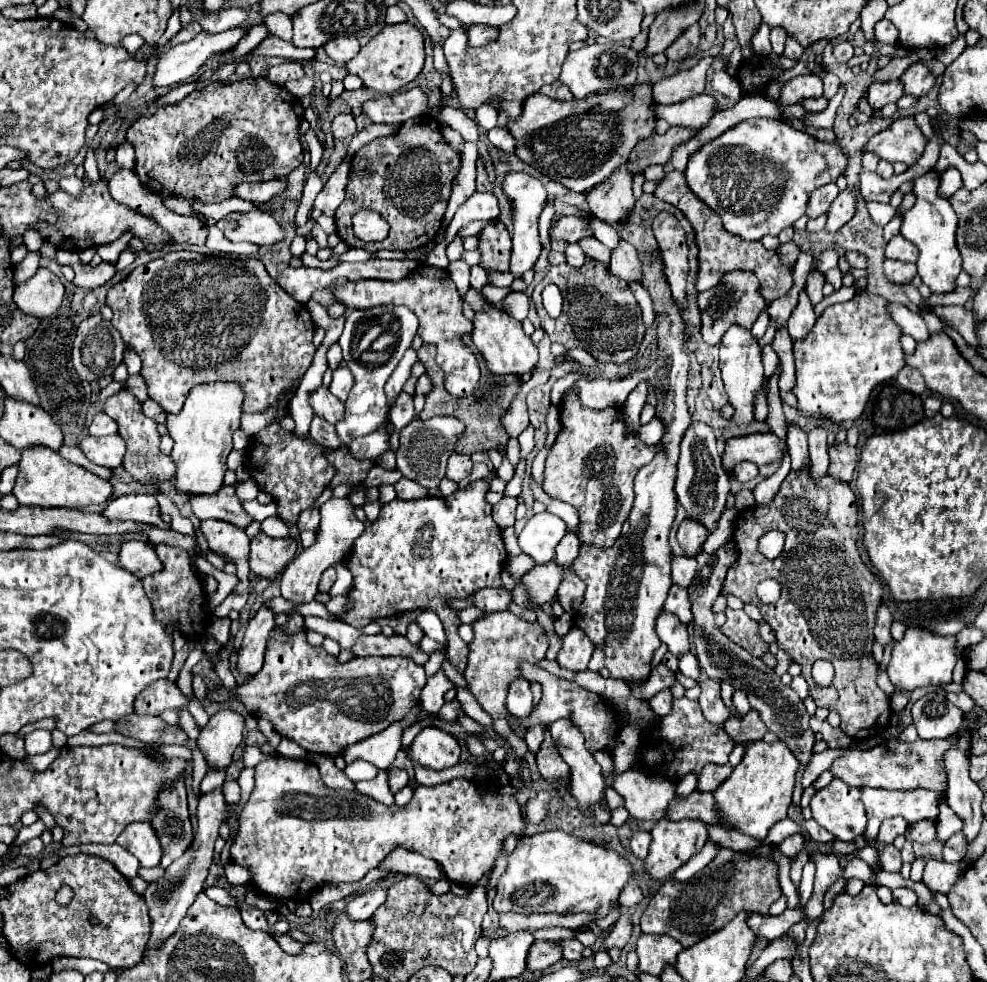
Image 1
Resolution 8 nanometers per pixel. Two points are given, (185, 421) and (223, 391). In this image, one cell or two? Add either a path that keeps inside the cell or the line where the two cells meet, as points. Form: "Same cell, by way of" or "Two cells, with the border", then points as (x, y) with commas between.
Same cell, by way of (203, 402)

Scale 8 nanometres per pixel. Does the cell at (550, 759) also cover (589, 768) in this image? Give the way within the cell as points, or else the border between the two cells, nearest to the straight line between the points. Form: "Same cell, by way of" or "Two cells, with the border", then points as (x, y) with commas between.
Two cells, with the border (549, 731), (553, 741), (556, 743), (558, 752), (561, 754), (564, 762), (568, 763), (570, 771), (569, 788)

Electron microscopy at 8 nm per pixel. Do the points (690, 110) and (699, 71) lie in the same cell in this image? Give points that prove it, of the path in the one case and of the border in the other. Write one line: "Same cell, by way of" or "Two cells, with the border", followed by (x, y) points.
Two cells, with the border (657, 103), (665, 105), (679, 104), (680, 102), (686, 101), (688, 98), (693, 98), (694, 96), (704, 93)

